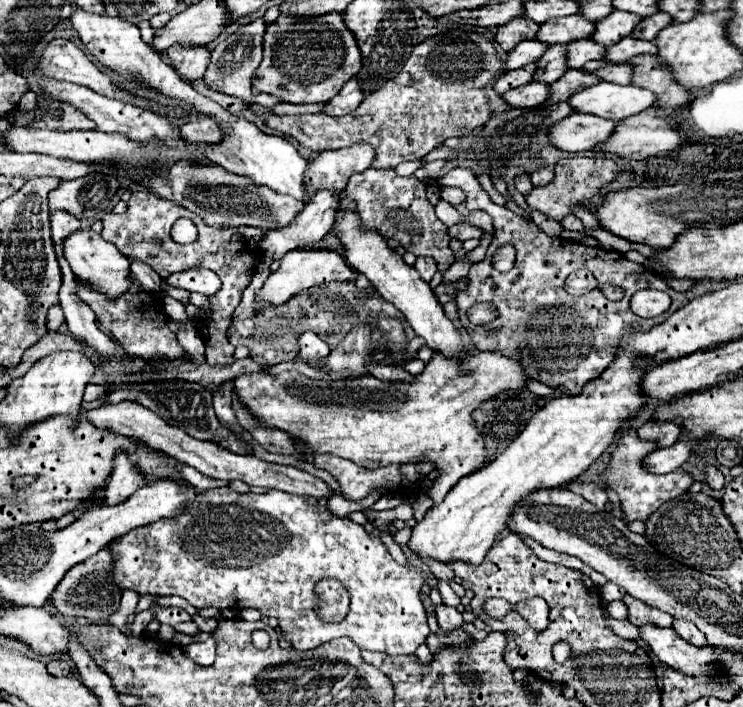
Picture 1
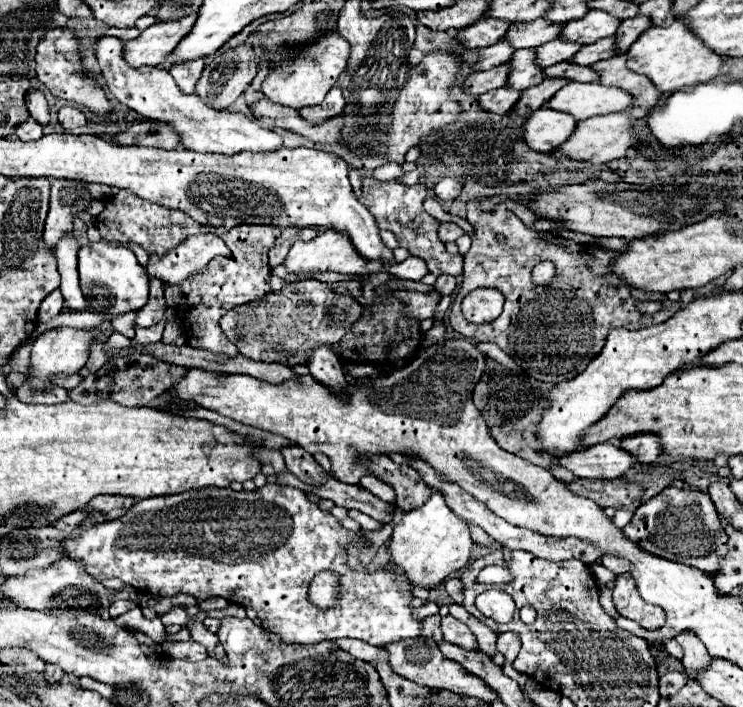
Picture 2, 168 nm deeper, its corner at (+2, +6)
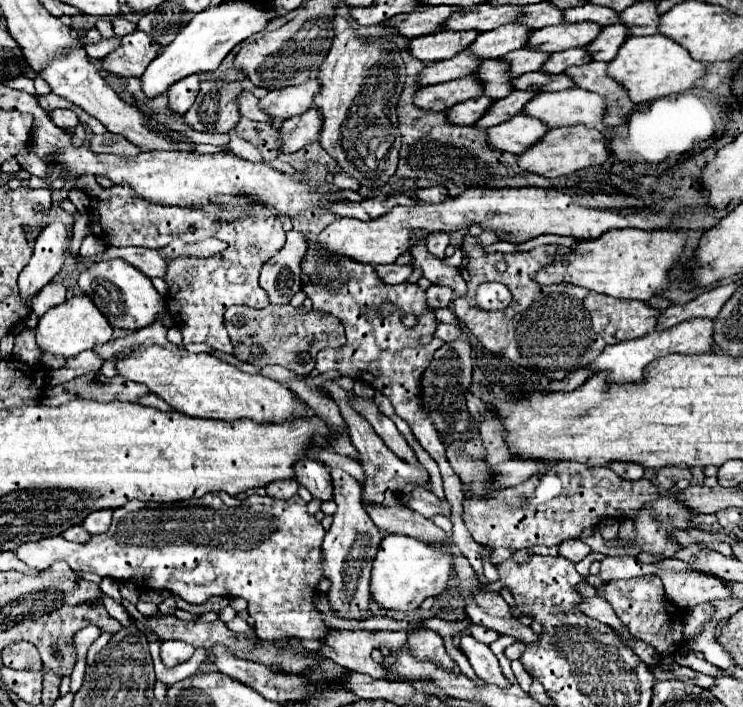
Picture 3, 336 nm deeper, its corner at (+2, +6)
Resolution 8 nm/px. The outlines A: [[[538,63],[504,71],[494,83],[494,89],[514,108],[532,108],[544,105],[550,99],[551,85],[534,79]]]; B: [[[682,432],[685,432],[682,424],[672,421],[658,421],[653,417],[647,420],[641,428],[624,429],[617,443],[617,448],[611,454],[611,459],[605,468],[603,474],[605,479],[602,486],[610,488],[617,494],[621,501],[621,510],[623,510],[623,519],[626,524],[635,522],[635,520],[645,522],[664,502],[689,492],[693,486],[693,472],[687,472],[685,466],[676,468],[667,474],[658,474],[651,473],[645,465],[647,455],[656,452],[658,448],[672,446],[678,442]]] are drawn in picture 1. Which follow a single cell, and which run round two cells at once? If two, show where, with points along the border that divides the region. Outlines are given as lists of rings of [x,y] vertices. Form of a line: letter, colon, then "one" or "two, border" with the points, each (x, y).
A: two, border (534, 79), (529, 83), (511, 88), (501, 94)
B: two, border (638, 429), (636, 432), (642, 438), (652, 439), (658, 447)

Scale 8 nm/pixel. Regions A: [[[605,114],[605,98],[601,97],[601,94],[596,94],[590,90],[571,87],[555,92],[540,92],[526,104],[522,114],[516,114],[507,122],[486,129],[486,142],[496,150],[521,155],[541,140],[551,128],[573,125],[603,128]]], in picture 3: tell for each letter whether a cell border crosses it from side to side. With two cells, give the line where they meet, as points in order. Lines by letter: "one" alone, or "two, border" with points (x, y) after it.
A: two, border (523, 113), (528, 113), (551, 127)

